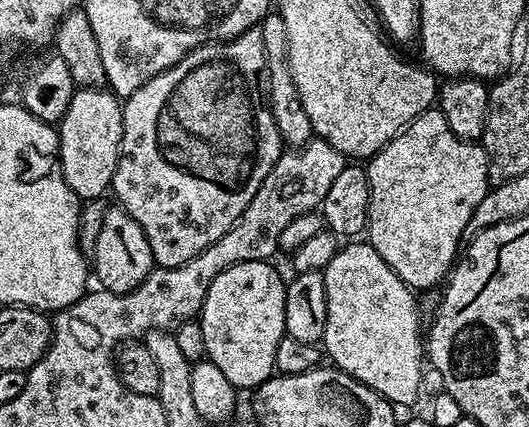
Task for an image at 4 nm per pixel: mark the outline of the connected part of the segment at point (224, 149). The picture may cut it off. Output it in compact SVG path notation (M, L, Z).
M250 29L244 31L242 35L236 35L233 39L204 43L203 46L196 47L194 51L186 53L174 67L151 77L151 81L147 81L139 89L135 89L135 93L131 93L124 100L121 108L123 141L111 191L112 194L117 194L116 202L124 207L127 213L131 213L131 217L135 217L135 221L139 221L139 229L143 229L143 233L147 237L147 245L151 245L153 261L158 268L183 265L187 261L191 261L191 257L203 253L203 249L215 245L215 241L219 241L219 237L223 237L223 233L227 233L227 229L231 229L231 225L235 225L235 221L241 216L243 209L247 209L247 205L251 205L251 197L255 197L255 193L259 193L259 185L263 185L263 177L267 177L267 173L271 173L275 161L282 155L281 134L269 111L266 96L263 94L263 80L266 75L263 37L260 30Z

